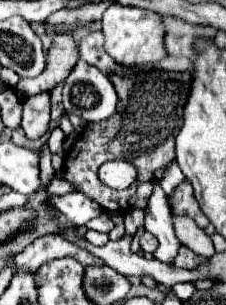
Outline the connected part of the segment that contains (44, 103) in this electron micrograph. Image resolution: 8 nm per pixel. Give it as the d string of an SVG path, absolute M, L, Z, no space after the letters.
M40 93L34 97L28 97L24 101L22 109L22 129L28 139L40 139L48 131L50 123L50 95Z

